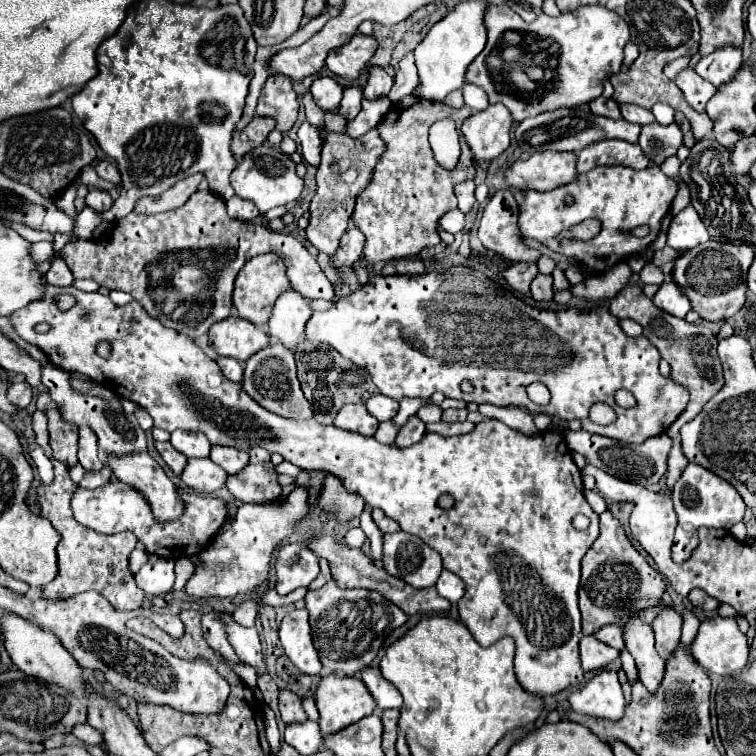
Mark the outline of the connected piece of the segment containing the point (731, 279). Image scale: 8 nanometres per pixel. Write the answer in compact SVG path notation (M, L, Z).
M711 239L677 257L673 279L689 297L693 311L697 311L705 321L721 321L735 315L745 305L747 271L753 263L753 255L753 247L747 243L735 245Z

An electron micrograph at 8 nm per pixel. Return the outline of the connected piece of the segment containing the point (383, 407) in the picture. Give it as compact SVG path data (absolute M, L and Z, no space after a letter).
M375 395L367 401L367 411L377 417L377 421L391 421L399 409L399 403L395 399L389 399L385 395Z

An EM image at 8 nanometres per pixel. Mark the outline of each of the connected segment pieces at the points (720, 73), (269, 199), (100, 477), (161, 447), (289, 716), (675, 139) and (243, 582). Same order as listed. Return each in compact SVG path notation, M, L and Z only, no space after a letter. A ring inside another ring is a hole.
M723 45L723 49L715 49L715 53L709 53L707 57L701 57L695 65L695 71L711 81L715 87L727 83L733 79L735 71L743 63L741 49L735 49L735 45Z
M261 145L237 163L237 167L231 173L231 187L235 189L237 197L253 201L257 209L265 213L273 207L297 201L303 191L303 179L295 175L295 163L287 153L283 153L279 147Z
M105 462L101 471L97 471L97 473L87 473L87 475L83 477L81 487L83 487L83 489L97 489L97 487L101 487L101 485L109 481L111 474L111 467Z
M163 441L163 443L155 443L155 449L159 451L159 455L163 457L163 461L171 467L171 471L175 473L175 475L181 475L181 471L183 471L183 467L185 467L185 463L187 463L187 457L185 455L181 455L177 449L173 449L171 445L169 445L169 441Z
M287 689L279 691L279 713L281 713L281 719L285 725L293 725L293 723L307 719L307 715L301 707L301 699Z
M677 123L643 125L641 135L639 135L641 149L647 153L647 157L655 165L661 165L665 157L675 155L681 143L683 143L683 137L681 137L681 129L677 127Z
M295 485L295 489L289 495L283 495L279 501L273 503L241 505L235 515L233 527L227 533L217 535L215 541L211 541L211 545L207 545L203 553L199 553L203 563L227 563L227 573L213 567L203 567L187 581L183 591L193 599L209 599L209 597L225 599L225 597L235 597L239 593L255 591L269 577L269 563L273 559L273 551L287 537L291 537L295 527L301 521L305 521L309 513L311 505L309 505L307 485Z

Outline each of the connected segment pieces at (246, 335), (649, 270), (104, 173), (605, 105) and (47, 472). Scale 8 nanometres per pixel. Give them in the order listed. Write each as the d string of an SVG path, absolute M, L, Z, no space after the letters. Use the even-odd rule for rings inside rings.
M237 315L211 325L209 337L217 355L233 357L241 363L269 345L269 335L261 327L251 325L251 321L243 321Z
M647 261L645 267L643 267L641 273L639 273L639 279L641 279L641 283L655 283L655 285L661 285L661 283L663 283L663 271L661 271L655 263Z
M109 161L97 163L97 165L95 165L95 171L97 171L97 175L99 175L101 179L105 179L105 181L111 181L111 183L119 183L119 181L121 181L117 167L115 167L113 163L109 163Z
M597 97L595 101L589 103L591 111L595 115L603 115L603 117L609 117L609 119L619 119L621 113L619 113L619 105L615 99L605 99L605 97Z
M35 447L35 449L31 451L31 459L33 459L35 465L37 465L37 473L39 473L41 481L47 483L47 485L51 485L51 481L53 481L53 463L51 463L51 459L43 453L41 447Z

